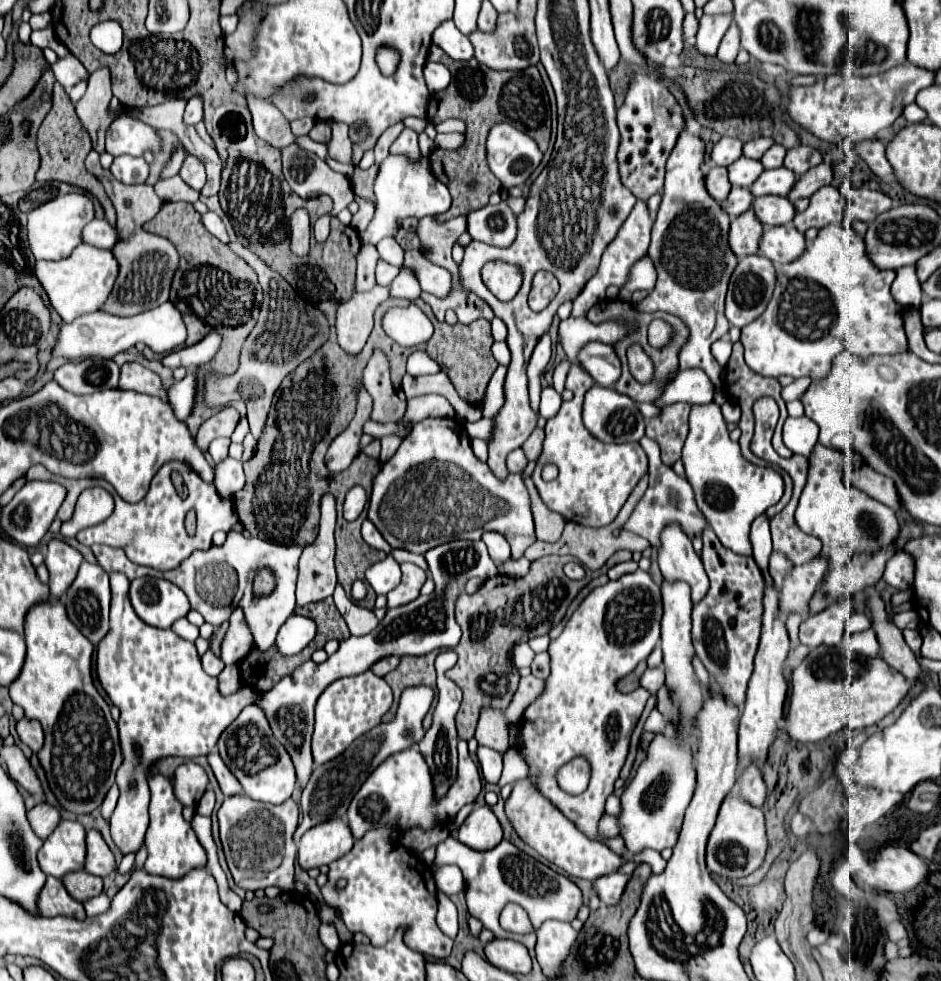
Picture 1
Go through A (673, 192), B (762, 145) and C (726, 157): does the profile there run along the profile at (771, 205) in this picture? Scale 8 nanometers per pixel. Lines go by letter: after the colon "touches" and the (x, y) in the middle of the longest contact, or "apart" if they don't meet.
A: apart
B: apart
C: apart

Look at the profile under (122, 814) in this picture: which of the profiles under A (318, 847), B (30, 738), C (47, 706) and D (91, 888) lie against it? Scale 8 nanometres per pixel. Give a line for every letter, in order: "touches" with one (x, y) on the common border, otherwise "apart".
A: apart
B: apart
C: touches (121, 751)
D: apart

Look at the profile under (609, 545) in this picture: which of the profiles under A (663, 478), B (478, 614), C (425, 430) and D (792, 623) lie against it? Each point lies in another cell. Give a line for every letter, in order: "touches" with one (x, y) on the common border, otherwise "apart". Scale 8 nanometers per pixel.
A: touches (631, 514)
B: touches (553, 554)
C: touches (528, 547)
D: apart

